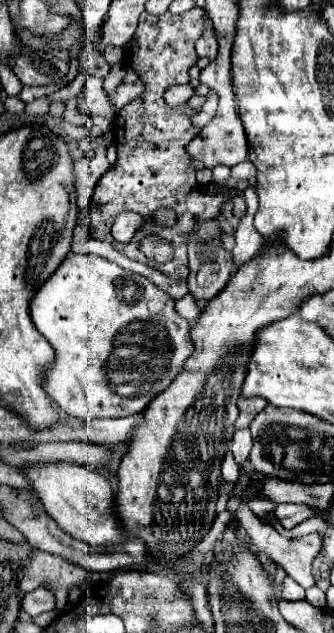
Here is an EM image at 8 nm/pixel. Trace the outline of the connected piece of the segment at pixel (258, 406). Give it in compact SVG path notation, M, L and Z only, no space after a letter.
M240 398L240 416L236 420L236 428L248 428L256 414L266 406L268 402L264 402L262 398Z

